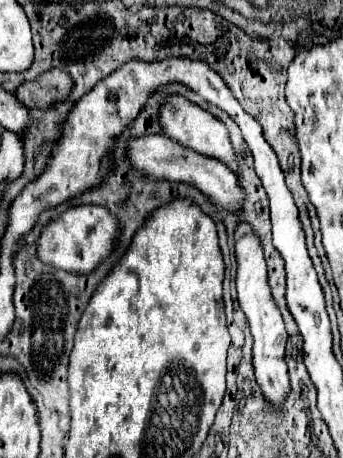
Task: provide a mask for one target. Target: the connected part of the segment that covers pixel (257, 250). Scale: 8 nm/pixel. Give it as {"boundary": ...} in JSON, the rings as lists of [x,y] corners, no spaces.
{"boundary":[[[239,216],[235,226],[235,256],[237,256],[237,298],[239,306],[247,316],[251,334],[253,334],[253,366],[257,382],[265,394],[265,398],[279,410],[279,406],[289,396],[289,374],[285,364],[285,342],[287,342],[287,330],[281,318],[281,312],[273,300],[269,276],[267,276],[267,260],[263,256],[263,246],[257,234],[253,232],[253,226],[247,222],[247,218]]]}

